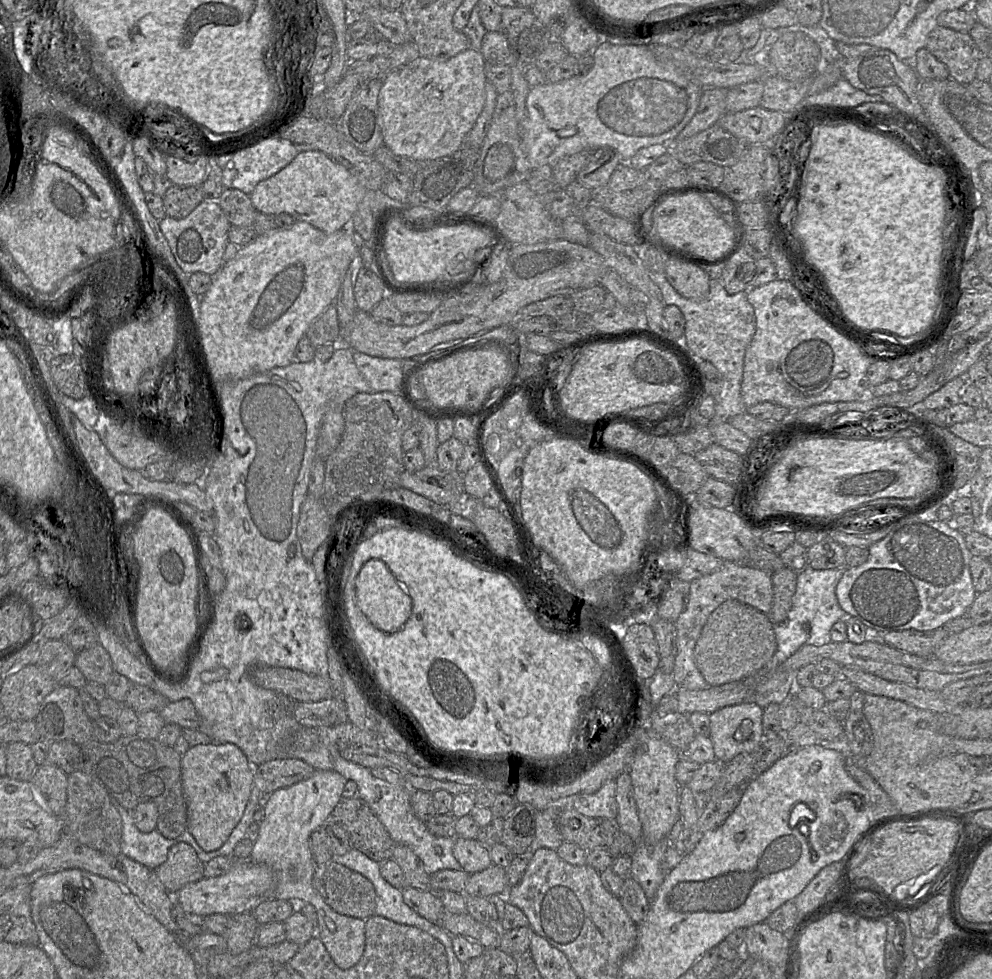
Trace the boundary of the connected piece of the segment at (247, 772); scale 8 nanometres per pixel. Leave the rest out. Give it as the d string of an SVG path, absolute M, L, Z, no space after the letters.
M209 743L190 747L181 756L181 781L187 803L187 830L206 852L223 846L239 823L250 797L255 768L239 747Z

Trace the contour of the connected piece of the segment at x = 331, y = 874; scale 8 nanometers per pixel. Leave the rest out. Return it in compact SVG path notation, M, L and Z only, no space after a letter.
M338 862L316 867L313 885L339 914L361 920L374 915L376 894L371 881Z

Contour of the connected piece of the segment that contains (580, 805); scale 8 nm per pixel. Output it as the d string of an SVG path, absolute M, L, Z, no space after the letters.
M608 780L592 794L578 794L574 799L573 807L587 817L615 819L617 815L615 790L615 780Z

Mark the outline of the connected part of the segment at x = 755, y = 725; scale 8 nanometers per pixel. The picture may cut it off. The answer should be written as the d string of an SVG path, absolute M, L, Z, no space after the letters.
M754 702L726 706L709 715L716 759L727 764L740 753L754 753L764 740L763 709Z

